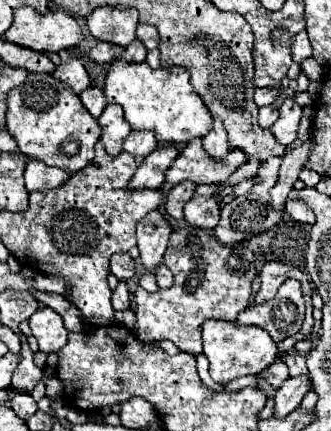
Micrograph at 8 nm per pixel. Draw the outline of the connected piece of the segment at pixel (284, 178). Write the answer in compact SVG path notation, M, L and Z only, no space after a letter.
M313 140L303 142L301 146L295 146L293 150L289 150L281 162L279 168L279 180L277 184L271 188L271 206L275 210L285 210L285 202L287 202L287 194L291 192L293 184L299 178L299 172L305 168L305 162L311 154L313 148Z

